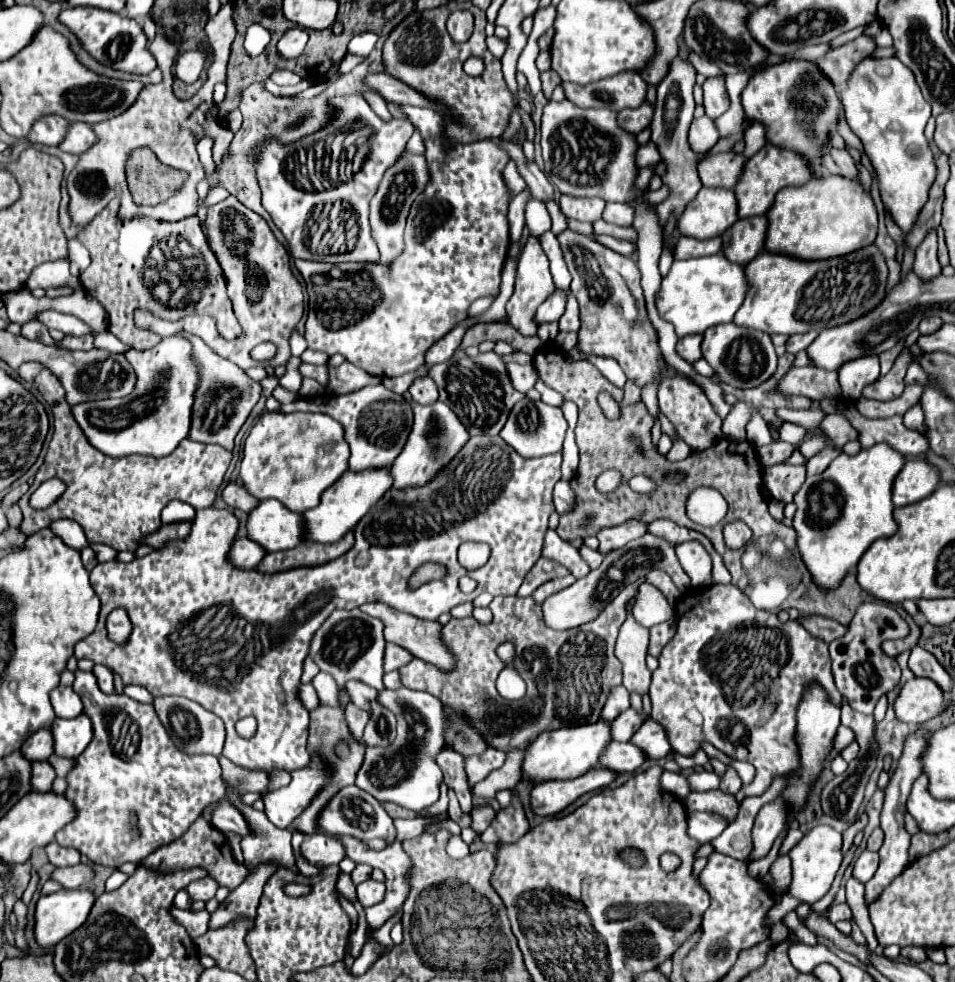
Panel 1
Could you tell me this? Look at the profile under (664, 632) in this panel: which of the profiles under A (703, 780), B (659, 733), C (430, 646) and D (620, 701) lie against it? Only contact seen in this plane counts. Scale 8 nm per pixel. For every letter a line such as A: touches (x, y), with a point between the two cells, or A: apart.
A: apart
B: apart
C: apart
D: apart

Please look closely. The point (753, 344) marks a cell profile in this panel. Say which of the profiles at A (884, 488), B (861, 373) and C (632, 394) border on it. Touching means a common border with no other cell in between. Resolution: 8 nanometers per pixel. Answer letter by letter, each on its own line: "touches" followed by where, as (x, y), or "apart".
A: apart
B: apart
C: apart

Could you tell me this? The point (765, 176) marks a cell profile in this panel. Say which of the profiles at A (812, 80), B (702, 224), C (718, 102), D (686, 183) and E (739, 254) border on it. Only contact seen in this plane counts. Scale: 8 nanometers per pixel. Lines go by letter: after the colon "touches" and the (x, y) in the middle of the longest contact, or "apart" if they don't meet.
A: touches (794, 152)
B: touches (736, 203)
C: apart
D: apart
E: touches (751, 216)

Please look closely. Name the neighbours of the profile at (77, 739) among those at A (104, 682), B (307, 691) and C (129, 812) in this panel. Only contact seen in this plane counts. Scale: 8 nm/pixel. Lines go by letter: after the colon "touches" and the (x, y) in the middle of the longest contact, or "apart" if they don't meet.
A: apart
B: apart
C: touches (92, 734)

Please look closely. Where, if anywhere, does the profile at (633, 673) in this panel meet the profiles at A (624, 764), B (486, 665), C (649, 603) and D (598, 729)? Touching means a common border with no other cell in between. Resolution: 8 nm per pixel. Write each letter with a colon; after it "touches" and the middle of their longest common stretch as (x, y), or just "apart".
A: apart
B: touches (614, 648)
C: touches (636, 620)
D: apart

